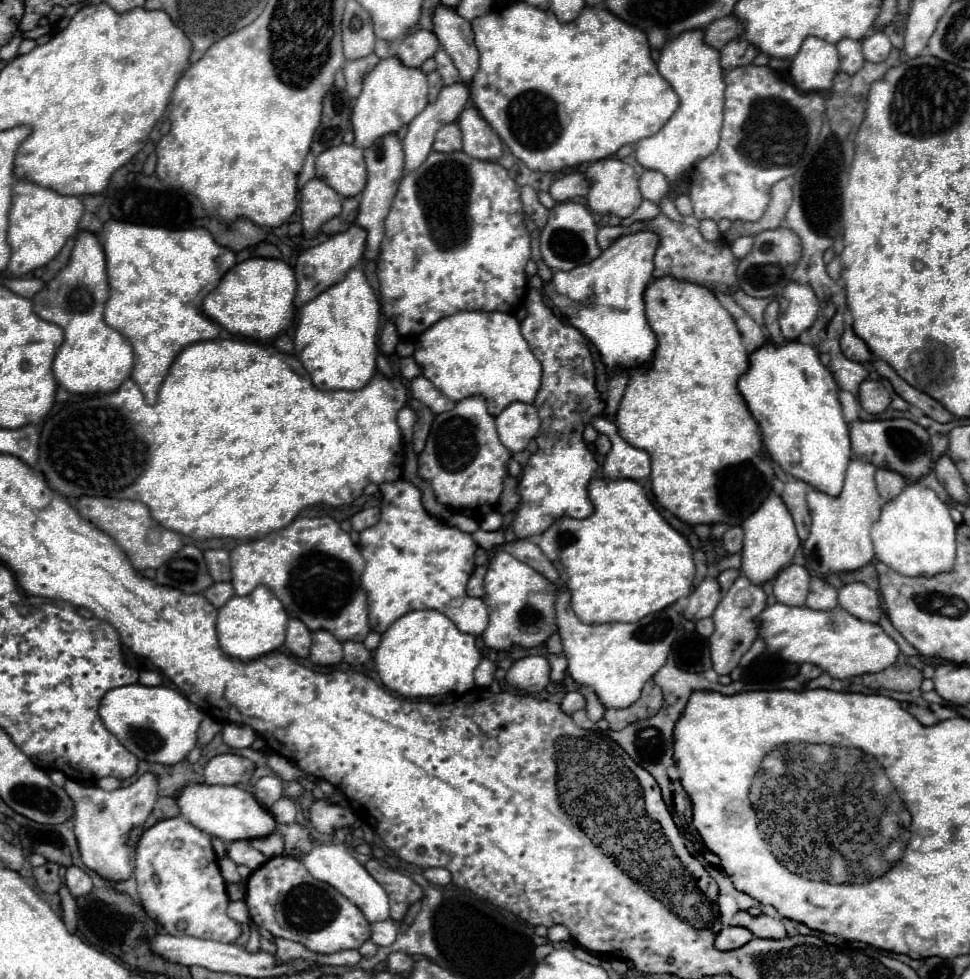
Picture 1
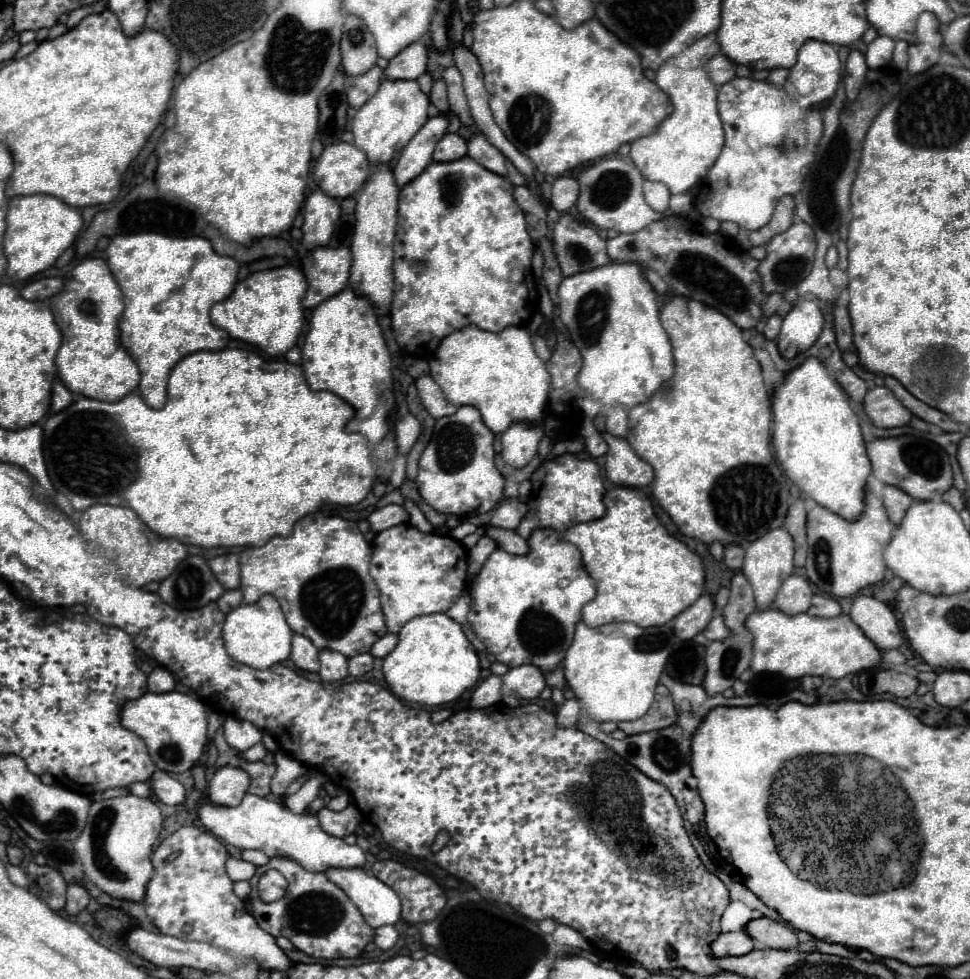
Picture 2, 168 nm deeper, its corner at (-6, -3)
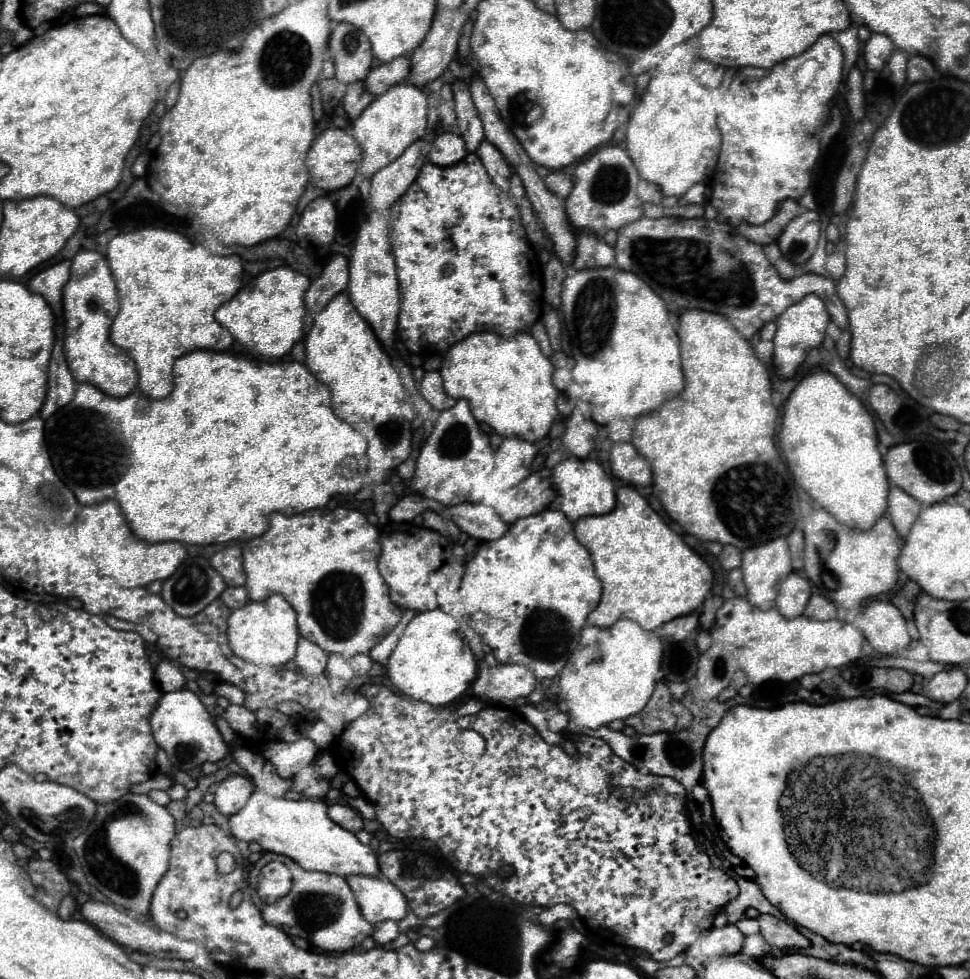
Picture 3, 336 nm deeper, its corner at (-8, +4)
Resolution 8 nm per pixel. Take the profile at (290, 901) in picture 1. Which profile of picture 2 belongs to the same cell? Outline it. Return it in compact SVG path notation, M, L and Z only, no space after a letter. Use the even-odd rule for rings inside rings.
M284 857L270 859L270 863L258 867L256 873L264 873L268 869L278 869L286 877L288 889L282 899L274 903L264 903L256 895L256 875L250 879L252 895L248 899L248 909L266 933L274 937L284 935L296 945L296 949L316 959L358 957L364 951L364 947L374 939L374 929L370 929L370 925L364 921L358 907L348 899L348 895L338 885L328 881L324 873L310 873L304 867L300 867L296 861Z

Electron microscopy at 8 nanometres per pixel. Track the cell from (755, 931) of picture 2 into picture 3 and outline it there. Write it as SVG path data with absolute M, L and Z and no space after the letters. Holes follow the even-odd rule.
M758 916L760 922L760 932L764 936L764 940L770 946L776 948L808 948L810 940L806 936L802 936L792 924L776 918L776 916Z

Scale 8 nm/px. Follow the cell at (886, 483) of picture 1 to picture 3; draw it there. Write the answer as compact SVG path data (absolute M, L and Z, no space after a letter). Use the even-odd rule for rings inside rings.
M896 486L890 488L888 512L886 512L886 514L888 514L888 518L892 520L896 532L898 532L902 538L908 536L908 532L910 532L910 528L912 528L912 524L914 524L914 520L918 518L918 514L920 514L922 508L924 508L924 506L922 506L920 502L916 502L916 500L914 500L910 494L906 494L904 490L900 490L900 488L896 488Z

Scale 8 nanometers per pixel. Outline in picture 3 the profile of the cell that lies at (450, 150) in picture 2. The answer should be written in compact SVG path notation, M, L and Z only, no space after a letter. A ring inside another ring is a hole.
M444 132L434 140L432 150L428 152L428 160L436 166L454 166L464 160L466 154L468 150L464 146L464 140L454 132Z

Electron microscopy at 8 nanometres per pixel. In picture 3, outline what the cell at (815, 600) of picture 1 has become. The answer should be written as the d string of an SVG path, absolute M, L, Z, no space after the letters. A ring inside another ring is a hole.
M814 594L804 610L804 616L812 618L812 620L832 620L832 618L836 618L836 606L832 602L828 602L824 596Z

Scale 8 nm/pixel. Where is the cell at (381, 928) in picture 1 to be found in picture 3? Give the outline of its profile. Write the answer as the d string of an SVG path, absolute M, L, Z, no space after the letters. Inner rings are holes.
M384 920L384 922L378 922L378 924L374 926L372 938L376 940L376 944L388 944L388 942L392 942L398 934L400 934L398 924L396 924L394 920Z

